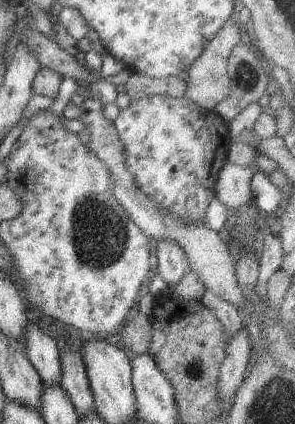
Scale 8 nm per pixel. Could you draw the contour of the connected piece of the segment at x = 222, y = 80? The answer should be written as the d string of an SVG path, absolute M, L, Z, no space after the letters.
M231 18L219 28L219 31L207 43L199 59L190 67L189 79L186 82L186 98L198 103L208 110L214 110L215 106L223 99L231 95L231 78L228 74L228 57L232 49L239 43L241 35L237 22Z

